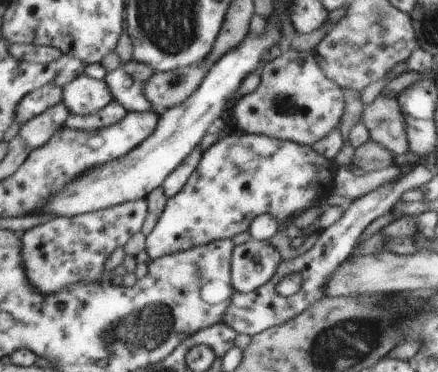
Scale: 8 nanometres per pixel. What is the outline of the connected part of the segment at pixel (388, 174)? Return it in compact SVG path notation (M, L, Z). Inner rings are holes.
M392 165L379 169L379 171L365 172L363 175L355 175L352 171L347 171L343 167L338 168L335 175L335 186L333 194L339 197L346 197L348 200L357 200L373 189L395 181L405 167Z

